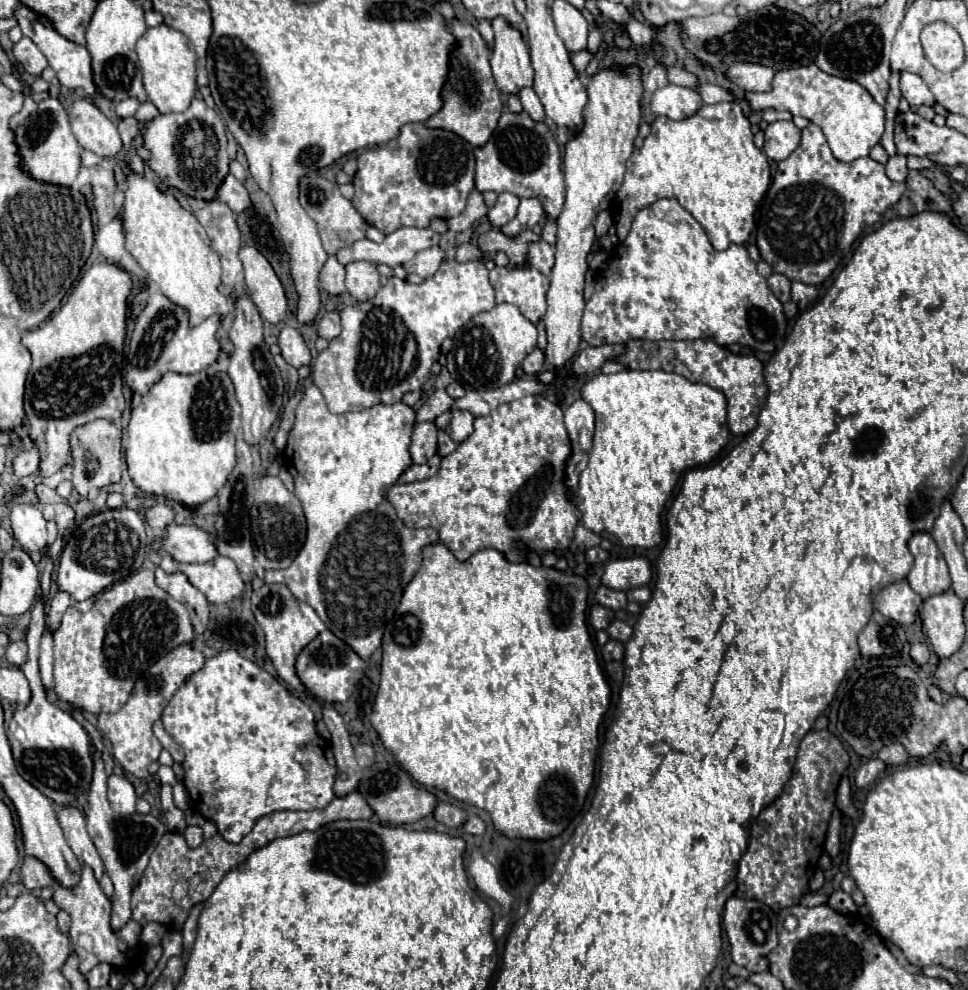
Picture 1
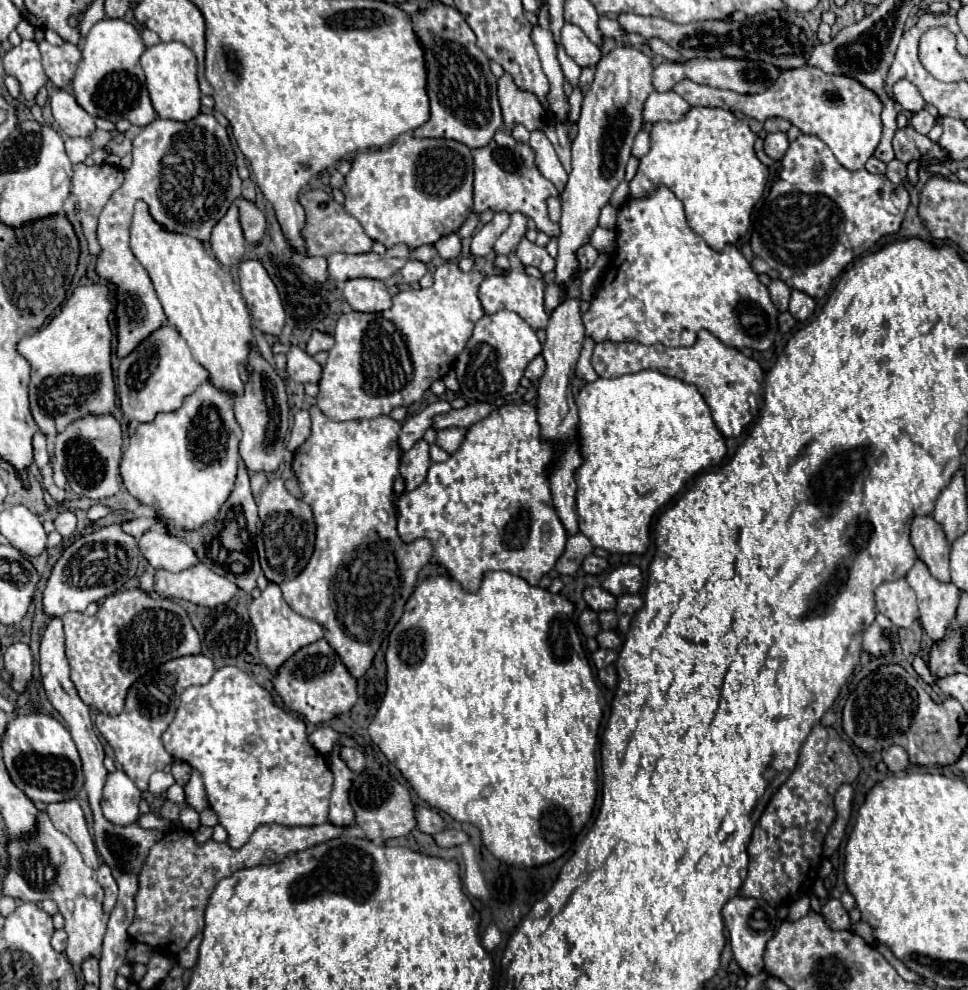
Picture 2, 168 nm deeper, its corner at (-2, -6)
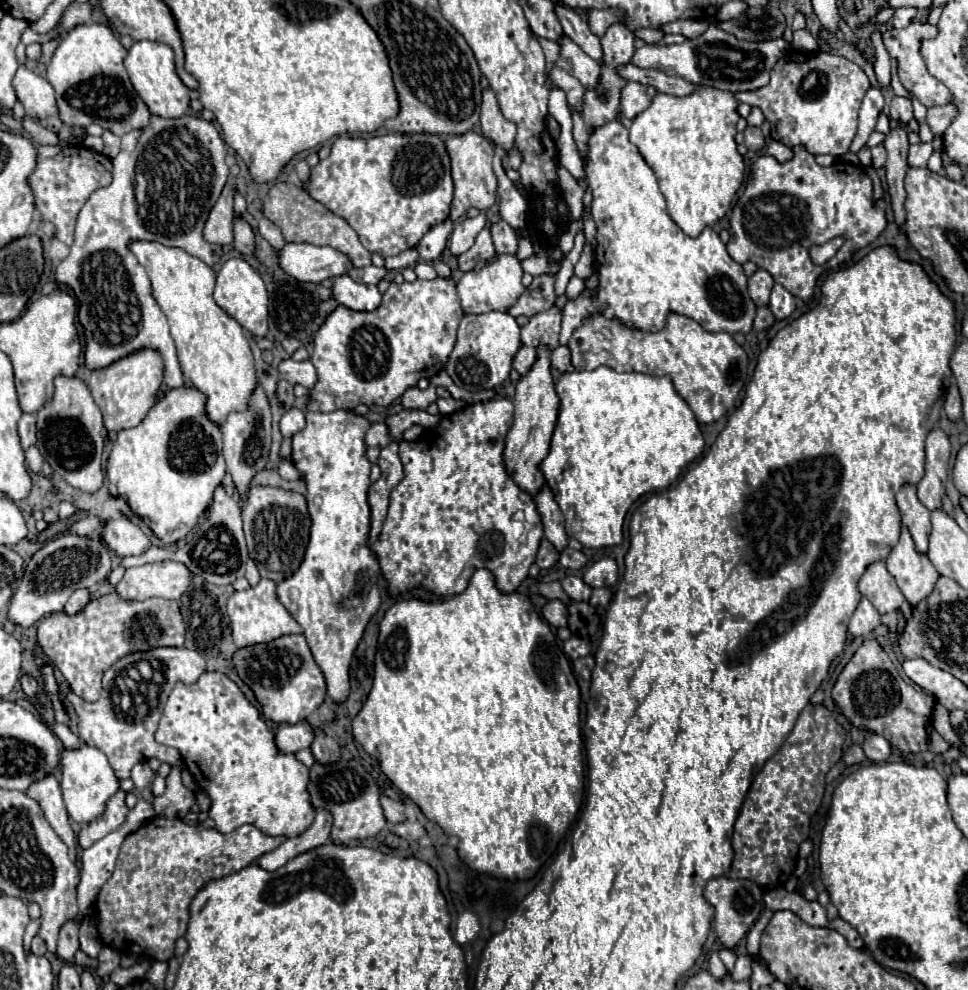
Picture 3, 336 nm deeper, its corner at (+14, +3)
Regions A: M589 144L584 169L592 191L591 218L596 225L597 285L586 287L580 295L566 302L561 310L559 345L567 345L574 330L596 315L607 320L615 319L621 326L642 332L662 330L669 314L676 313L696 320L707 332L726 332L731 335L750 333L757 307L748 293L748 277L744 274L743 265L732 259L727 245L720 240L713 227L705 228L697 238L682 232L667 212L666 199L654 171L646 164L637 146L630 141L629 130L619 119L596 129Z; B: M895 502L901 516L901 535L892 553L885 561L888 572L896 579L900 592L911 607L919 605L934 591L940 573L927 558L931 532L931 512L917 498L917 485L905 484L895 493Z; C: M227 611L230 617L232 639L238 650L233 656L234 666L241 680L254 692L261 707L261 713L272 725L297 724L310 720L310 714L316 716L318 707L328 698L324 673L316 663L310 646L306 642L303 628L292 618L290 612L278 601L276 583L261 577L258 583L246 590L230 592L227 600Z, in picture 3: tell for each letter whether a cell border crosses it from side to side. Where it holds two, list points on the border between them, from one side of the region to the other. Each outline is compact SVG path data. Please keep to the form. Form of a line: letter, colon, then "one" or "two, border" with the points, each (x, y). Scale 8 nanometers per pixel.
A: one
B: two, border (902, 528), (904, 527), (907, 530), (914, 548), (926, 555)
C: two, border (302, 633), (289, 633), (264, 643), (247, 645), (238, 649)

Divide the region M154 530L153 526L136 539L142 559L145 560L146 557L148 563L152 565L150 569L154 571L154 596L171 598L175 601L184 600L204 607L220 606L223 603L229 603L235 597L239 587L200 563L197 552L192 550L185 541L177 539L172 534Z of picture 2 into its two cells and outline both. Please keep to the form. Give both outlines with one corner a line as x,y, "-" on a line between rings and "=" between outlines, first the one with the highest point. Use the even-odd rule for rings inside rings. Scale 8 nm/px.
153,526
136,539
142,559
145,560
146,557
152,565
150,569
165,569
177,573
199,563
197,552
185,541
177,539
172,534
154,530
=
197,563
195,567
188,567
183,571
174,573
165,569
154,569
153,595
159,598
171,598
175,601
184,600
194,603
196,606
216,607
223,603
229,603
239,590
232,581
228,581
222,575
210,571
206,565

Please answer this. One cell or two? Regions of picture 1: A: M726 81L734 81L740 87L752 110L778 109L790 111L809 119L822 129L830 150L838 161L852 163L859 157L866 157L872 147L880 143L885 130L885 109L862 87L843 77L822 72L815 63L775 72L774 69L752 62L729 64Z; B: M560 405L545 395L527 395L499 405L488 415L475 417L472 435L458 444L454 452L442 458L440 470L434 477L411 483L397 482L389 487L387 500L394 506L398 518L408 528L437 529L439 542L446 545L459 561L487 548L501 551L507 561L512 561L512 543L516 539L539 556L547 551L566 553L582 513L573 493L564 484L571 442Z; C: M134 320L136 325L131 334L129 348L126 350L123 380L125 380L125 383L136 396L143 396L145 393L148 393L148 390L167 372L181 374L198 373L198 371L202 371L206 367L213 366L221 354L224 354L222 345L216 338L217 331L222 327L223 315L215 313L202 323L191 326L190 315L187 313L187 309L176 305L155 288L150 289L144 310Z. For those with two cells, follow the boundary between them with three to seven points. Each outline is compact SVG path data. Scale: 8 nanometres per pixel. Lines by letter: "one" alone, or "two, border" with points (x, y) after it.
A: two, border (775, 72), (768, 90), (745, 91), (743, 93)
B: one
C: one

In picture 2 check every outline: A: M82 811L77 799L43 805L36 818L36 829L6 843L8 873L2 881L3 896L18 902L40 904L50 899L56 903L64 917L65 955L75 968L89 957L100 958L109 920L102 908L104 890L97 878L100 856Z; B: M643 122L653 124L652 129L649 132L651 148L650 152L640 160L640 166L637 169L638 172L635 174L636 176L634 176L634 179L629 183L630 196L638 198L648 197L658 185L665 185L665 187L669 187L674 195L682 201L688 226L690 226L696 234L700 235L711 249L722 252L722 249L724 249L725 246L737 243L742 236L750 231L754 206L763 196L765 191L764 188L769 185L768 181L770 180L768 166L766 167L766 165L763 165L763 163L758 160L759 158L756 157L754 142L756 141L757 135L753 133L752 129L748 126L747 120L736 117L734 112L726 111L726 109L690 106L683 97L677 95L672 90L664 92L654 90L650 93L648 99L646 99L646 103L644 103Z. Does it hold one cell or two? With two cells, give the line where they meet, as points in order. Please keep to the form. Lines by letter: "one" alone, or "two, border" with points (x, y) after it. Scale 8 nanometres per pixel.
A: two, border (44, 808), (53, 826), (71, 840), (82, 859), (96, 870)
B: two, border (691, 106), (677, 120), (658, 120), (653, 124)

